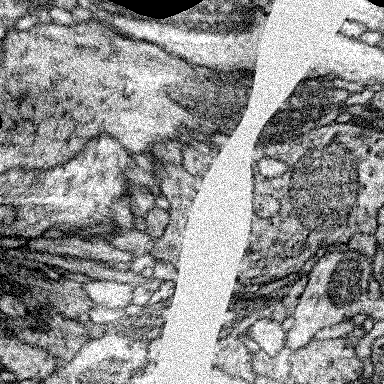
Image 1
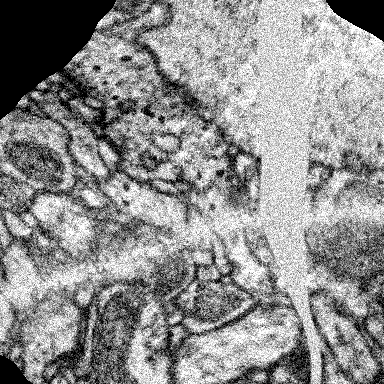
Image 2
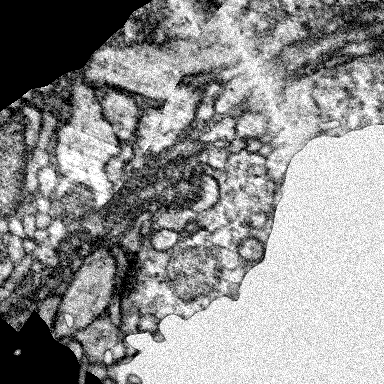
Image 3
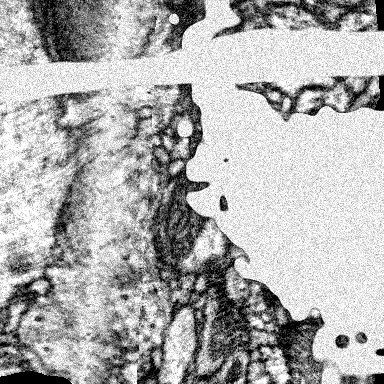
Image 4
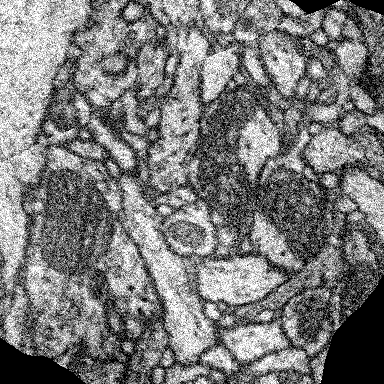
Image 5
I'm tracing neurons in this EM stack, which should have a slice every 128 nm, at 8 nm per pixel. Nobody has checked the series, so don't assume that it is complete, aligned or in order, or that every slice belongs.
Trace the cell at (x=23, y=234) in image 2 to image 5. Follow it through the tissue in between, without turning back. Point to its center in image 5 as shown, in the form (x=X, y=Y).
(x=335, y=20)

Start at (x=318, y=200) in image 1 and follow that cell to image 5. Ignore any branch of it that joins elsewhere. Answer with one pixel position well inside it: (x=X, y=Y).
(x=183, y=115)

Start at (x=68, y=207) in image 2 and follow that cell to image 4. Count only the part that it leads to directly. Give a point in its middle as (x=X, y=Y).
(x=236, y=288)

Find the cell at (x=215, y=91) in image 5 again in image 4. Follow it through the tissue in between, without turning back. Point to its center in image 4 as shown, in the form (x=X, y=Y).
(x=181, y=342)

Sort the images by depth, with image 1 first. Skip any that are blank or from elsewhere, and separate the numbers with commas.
1, 3, 4, 5, 2

